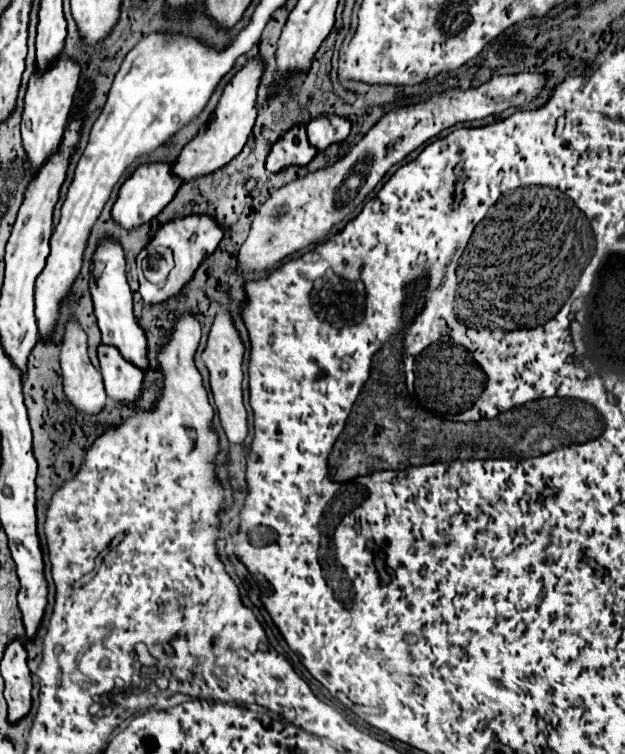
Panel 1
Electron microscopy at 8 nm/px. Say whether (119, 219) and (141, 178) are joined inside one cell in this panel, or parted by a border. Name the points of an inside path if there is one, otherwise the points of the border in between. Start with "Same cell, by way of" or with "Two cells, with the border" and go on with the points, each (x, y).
Same cell, by way of (136, 199)

